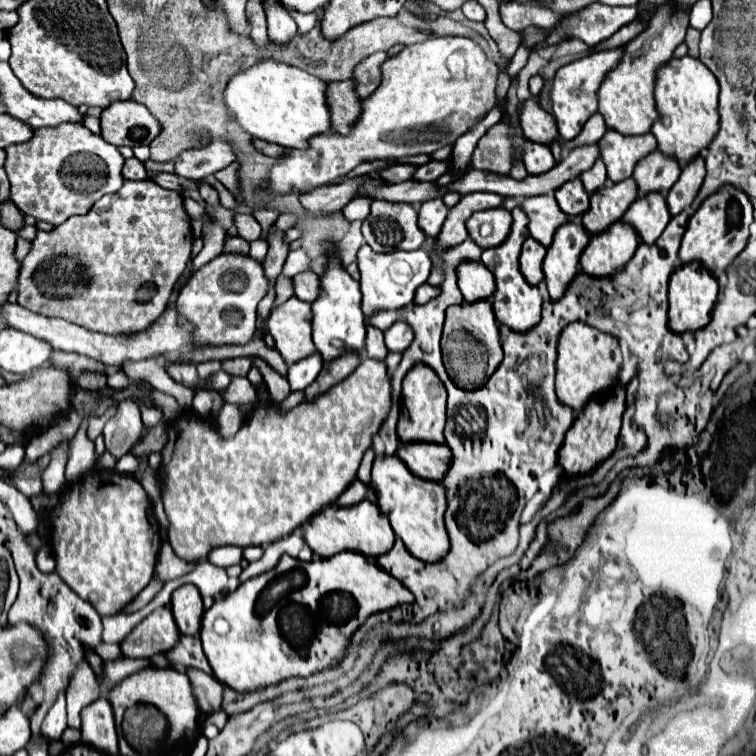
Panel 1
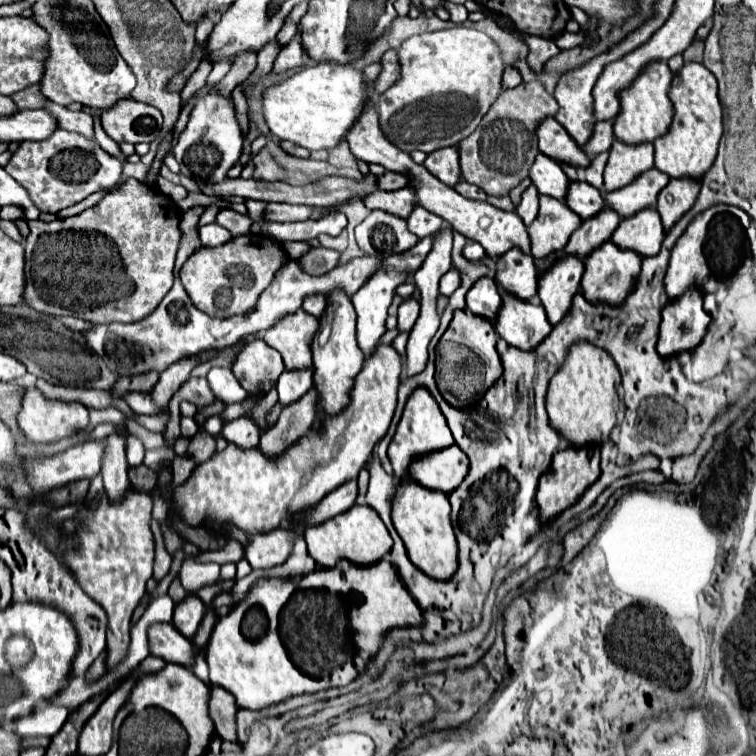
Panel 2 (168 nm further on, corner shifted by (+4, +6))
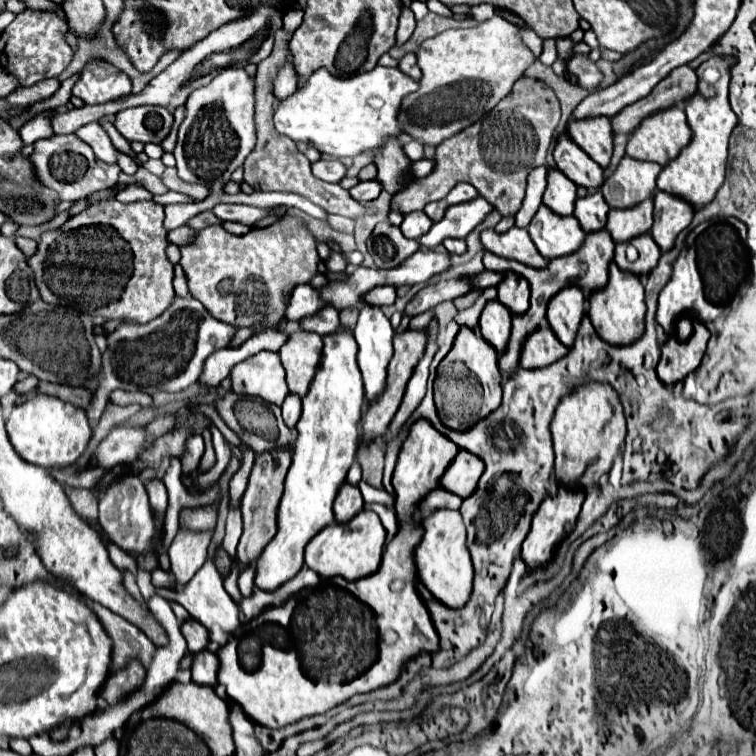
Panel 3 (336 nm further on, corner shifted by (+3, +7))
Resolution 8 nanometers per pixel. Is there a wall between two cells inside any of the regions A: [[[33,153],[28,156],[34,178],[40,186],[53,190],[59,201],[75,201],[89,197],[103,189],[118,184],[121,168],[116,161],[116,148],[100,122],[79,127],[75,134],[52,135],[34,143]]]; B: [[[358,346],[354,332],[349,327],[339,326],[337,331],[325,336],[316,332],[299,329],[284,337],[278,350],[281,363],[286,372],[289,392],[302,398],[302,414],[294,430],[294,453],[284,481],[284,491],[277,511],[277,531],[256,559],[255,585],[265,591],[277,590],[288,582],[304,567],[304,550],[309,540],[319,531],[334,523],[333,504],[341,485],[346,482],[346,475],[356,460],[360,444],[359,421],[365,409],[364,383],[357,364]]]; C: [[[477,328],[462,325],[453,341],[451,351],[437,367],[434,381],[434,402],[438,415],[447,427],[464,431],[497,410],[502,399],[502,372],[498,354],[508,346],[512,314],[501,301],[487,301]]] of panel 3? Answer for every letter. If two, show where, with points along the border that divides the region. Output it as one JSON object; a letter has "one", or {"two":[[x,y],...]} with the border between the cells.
{"A":{"two":[[74,134],[85,142],[102,161],[115,164]]},"B":{"two":[[322,336],[321,356],[311,382],[302,398]]},"C":{"two":[[477,328],[480,335],[498,353]]}}

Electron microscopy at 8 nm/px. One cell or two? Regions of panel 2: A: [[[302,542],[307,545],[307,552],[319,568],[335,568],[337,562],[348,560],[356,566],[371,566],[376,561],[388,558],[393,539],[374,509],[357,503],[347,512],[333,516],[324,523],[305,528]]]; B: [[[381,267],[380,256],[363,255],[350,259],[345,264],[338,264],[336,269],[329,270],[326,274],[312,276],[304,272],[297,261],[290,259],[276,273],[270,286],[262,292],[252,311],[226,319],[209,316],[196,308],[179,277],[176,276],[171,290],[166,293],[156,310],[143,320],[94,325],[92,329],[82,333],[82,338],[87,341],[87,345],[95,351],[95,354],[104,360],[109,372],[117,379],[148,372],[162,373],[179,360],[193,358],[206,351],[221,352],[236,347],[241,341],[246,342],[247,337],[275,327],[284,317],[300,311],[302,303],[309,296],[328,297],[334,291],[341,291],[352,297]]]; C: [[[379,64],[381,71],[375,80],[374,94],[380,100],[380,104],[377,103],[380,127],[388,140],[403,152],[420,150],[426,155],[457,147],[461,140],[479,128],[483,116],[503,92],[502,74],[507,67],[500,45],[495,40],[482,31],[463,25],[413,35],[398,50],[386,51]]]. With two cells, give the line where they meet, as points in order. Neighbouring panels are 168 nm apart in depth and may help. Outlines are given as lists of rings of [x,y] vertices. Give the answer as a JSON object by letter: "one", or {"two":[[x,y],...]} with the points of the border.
{"A":"one","B":"one","C":{"two":[[398,50],[400,76],[392,85],[377,96]]}}

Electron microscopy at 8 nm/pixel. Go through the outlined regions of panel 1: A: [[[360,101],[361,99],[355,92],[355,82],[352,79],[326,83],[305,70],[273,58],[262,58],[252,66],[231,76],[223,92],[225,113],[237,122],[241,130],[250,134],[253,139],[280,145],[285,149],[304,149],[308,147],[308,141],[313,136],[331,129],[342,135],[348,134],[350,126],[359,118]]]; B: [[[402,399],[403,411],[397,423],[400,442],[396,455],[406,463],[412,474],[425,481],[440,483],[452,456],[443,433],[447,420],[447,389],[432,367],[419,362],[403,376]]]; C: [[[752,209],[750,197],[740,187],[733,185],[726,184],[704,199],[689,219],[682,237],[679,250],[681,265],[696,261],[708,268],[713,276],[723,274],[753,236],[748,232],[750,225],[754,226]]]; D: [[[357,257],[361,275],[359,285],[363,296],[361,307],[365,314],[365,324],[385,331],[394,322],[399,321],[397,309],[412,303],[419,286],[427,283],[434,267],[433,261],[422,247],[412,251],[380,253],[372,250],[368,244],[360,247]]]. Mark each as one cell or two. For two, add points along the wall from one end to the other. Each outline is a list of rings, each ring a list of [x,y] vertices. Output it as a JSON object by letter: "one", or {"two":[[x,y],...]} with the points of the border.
{"A":{"two":[[327,83],[326,104],[332,128]]},"B":{"two":[[400,441],[422,441],[444,443]]},"C":"one","D":{"two":[[396,311],[394,309],[377,309],[365,315]]}}

